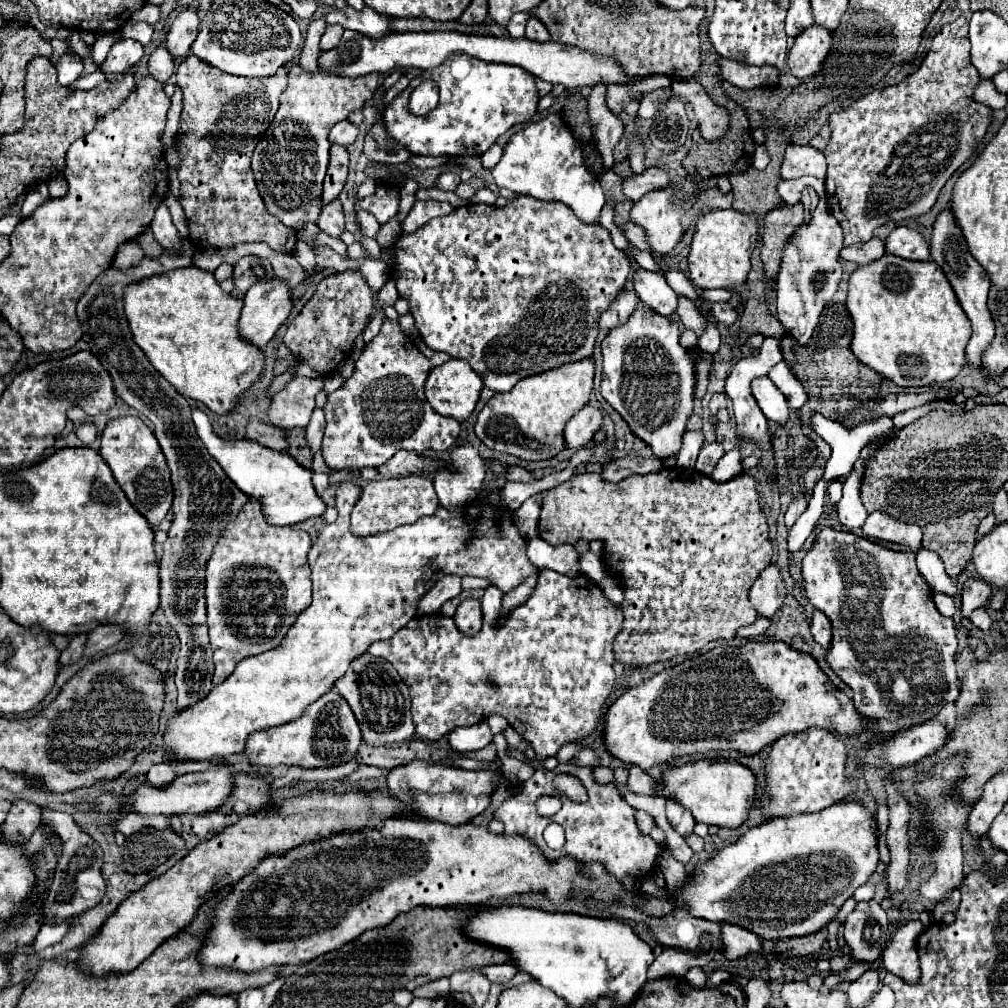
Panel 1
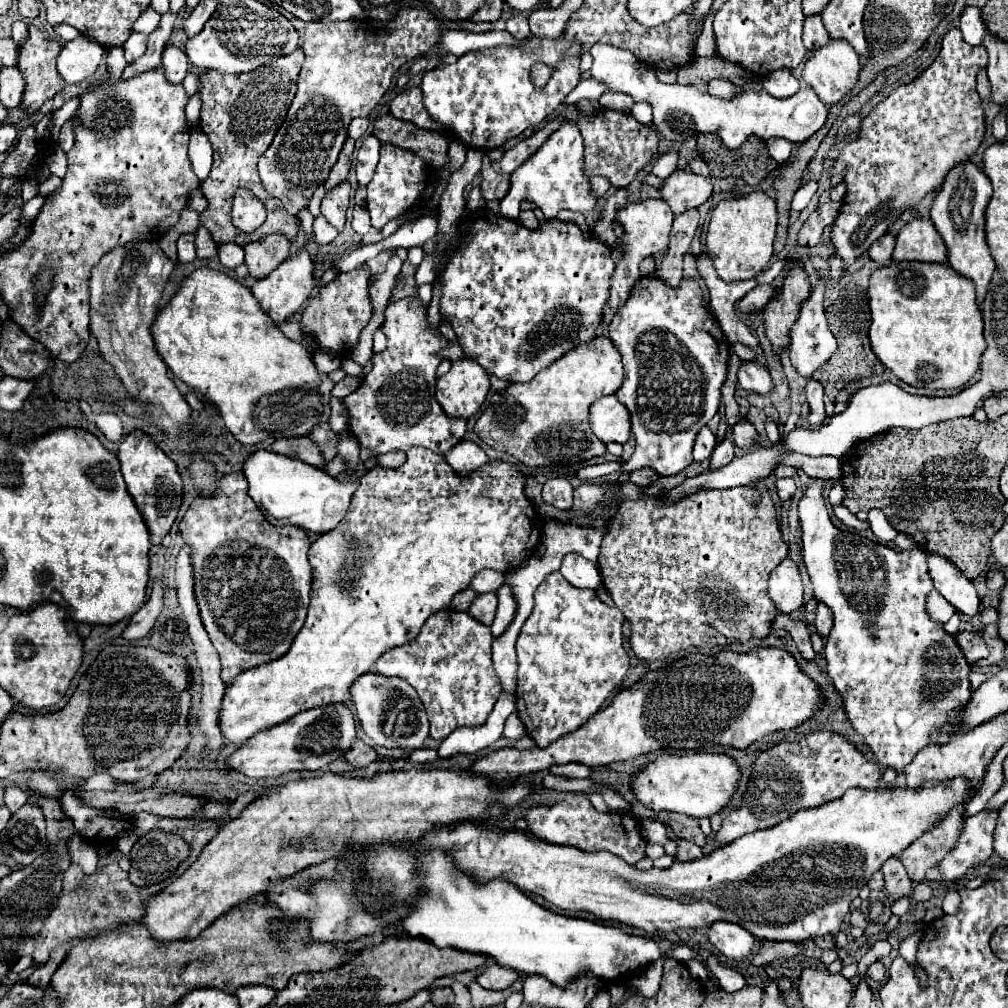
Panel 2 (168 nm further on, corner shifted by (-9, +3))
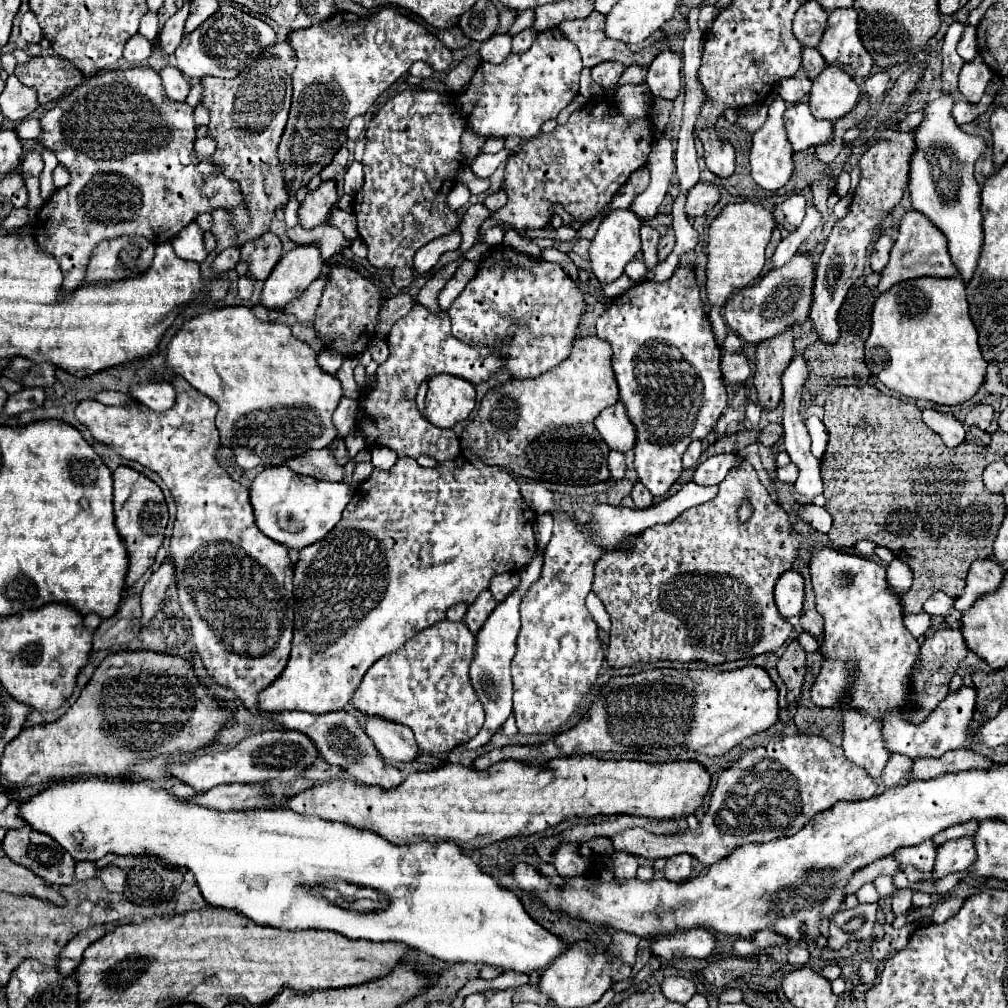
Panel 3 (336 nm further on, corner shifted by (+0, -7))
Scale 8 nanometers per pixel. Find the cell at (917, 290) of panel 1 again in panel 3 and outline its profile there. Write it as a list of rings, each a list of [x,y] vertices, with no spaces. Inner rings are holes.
[[[916,278],[892,286],[880,294],[872,312],[872,330],[866,340],[866,364],[872,374],[890,390],[912,398],[928,400],[938,406],[958,406],[984,384],[986,360],[978,344],[978,332],[968,312],[964,280],[956,278]]]

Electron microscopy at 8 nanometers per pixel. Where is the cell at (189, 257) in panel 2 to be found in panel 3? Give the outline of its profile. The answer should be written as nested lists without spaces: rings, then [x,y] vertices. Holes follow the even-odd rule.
[[[192,222],[188,224],[174,240],[172,240],[174,252],[178,258],[182,260],[194,260],[198,264],[202,264],[208,256],[206,248],[204,248],[204,230]]]

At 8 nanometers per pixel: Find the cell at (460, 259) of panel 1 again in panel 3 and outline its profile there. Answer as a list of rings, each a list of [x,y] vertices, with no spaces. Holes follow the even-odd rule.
[[[498,244],[484,256],[476,278],[470,280],[464,292],[454,300],[448,314],[452,320],[452,332],[462,342],[496,346],[510,336],[510,344],[504,348],[504,364],[512,372],[512,378],[536,378],[570,354],[570,344],[576,338],[576,328],[584,310],[584,292],[558,264],[544,260],[538,262],[506,248],[504,244]]]

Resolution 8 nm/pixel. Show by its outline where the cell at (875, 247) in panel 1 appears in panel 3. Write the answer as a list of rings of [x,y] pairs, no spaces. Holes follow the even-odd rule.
[[[880,234],[878,240],[874,242],[874,250],[872,250],[872,256],[870,256],[870,266],[872,266],[874,272],[882,272],[884,266],[888,264],[892,244],[894,242],[886,234]]]

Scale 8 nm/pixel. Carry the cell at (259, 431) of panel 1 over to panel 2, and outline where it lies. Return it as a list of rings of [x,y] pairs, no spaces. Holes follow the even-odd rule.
[[[299,436],[299,438],[277,438],[271,444],[271,450],[277,452],[277,454],[285,454],[289,458],[297,458],[301,462],[307,462],[311,466],[319,466],[319,468],[325,466],[319,448],[307,436]]]

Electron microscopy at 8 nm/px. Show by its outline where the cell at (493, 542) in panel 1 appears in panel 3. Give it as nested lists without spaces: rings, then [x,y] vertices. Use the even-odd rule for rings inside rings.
[[[402,456],[390,470],[374,470],[372,476],[362,482],[350,504],[346,506],[346,512],[338,526],[328,532],[326,538],[314,542],[312,546],[306,546],[300,550],[300,558],[294,564],[294,642],[292,642],[292,656],[288,660],[286,670],[282,676],[260,694],[260,710],[262,714],[274,714],[274,712],[286,712],[286,710],[302,710],[310,714],[326,714],[334,710],[344,710],[344,706],[350,704],[352,694],[360,686],[366,670],[380,660],[382,656],[388,656],[396,650],[400,650],[406,640],[416,636],[418,632],[434,626],[436,622],[446,618],[446,610],[458,602],[472,604],[478,596],[478,592],[486,590],[490,586],[492,576],[522,570],[536,552],[536,540],[532,532],[536,514],[528,508],[528,504],[518,496],[518,484],[516,480],[498,466],[486,466],[480,460],[464,462],[462,466],[450,462],[440,462],[436,468],[422,468],[414,458]]]

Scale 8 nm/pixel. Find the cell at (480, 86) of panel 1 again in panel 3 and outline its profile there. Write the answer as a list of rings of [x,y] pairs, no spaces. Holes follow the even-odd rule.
[[[548,28],[536,34],[534,44],[522,54],[510,54],[502,64],[480,64],[464,92],[456,94],[456,104],[468,126],[482,136],[520,136],[534,138],[540,126],[556,118],[578,94],[582,70],[578,48],[564,38],[560,28]]]

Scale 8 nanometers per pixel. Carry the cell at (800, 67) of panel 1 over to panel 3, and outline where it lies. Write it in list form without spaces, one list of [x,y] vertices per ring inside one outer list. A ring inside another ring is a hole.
[[[826,66],[822,76],[812,82],[808,104],[816,118],[834,122],[852,112],[860,102],[860,96],[860,86],[850,76],[846,76],[846,72],[834,66]]]

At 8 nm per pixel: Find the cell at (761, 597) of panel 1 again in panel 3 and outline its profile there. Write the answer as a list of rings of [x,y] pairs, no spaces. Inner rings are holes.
[[[796,570],[784,572],[774,588],[774,598],[784,618],[798,616],[804,606],[804,578]]]

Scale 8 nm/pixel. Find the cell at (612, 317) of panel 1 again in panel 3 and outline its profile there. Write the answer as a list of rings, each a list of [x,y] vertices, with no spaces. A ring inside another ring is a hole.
[[[614,210],[600,222],[596,236],[592,238],[592,244],[590,244],[590,252],[588,252],[590,270],[600,282],[604,284],[614,282],[624,272],[624,266],[636,258],[636,254],[640,252],[640,226],[642,222],[630,210]]]

